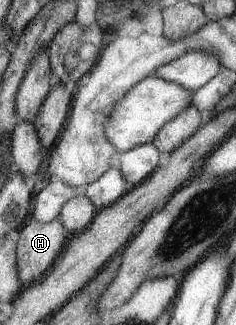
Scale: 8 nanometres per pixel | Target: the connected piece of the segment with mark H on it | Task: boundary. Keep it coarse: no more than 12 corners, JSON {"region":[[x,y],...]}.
{"region":[[33,217],[18,234],[18,278],[26,287],[63,253],[60,218]]}

